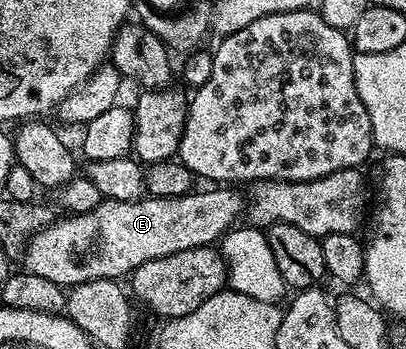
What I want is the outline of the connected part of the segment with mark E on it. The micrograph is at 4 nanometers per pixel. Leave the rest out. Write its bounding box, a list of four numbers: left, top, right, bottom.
[24,186,244,286]

